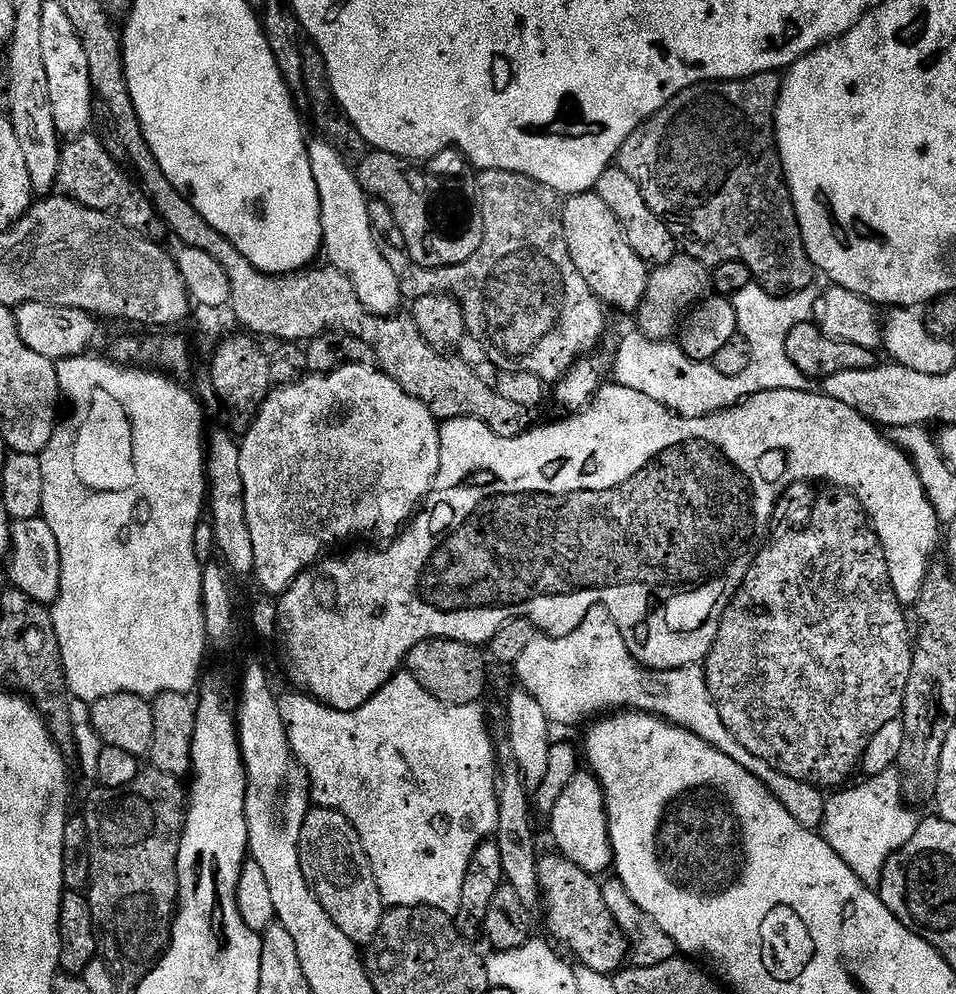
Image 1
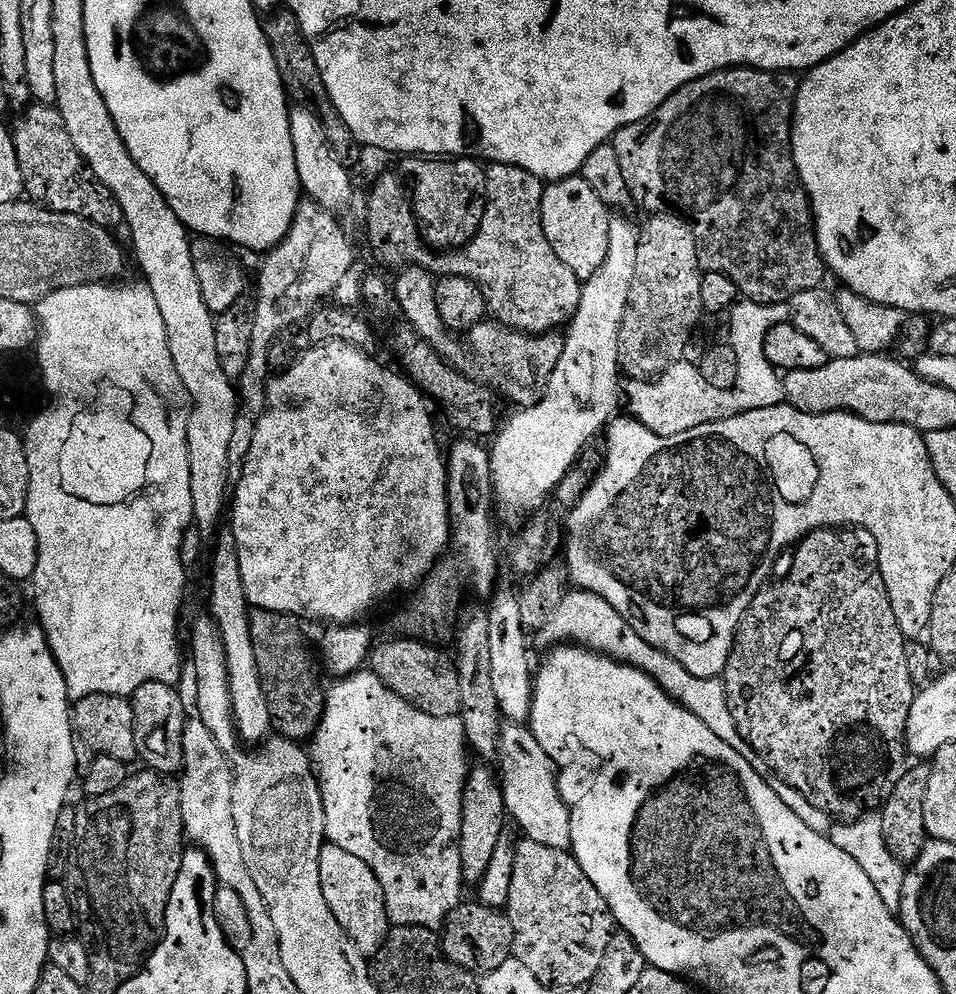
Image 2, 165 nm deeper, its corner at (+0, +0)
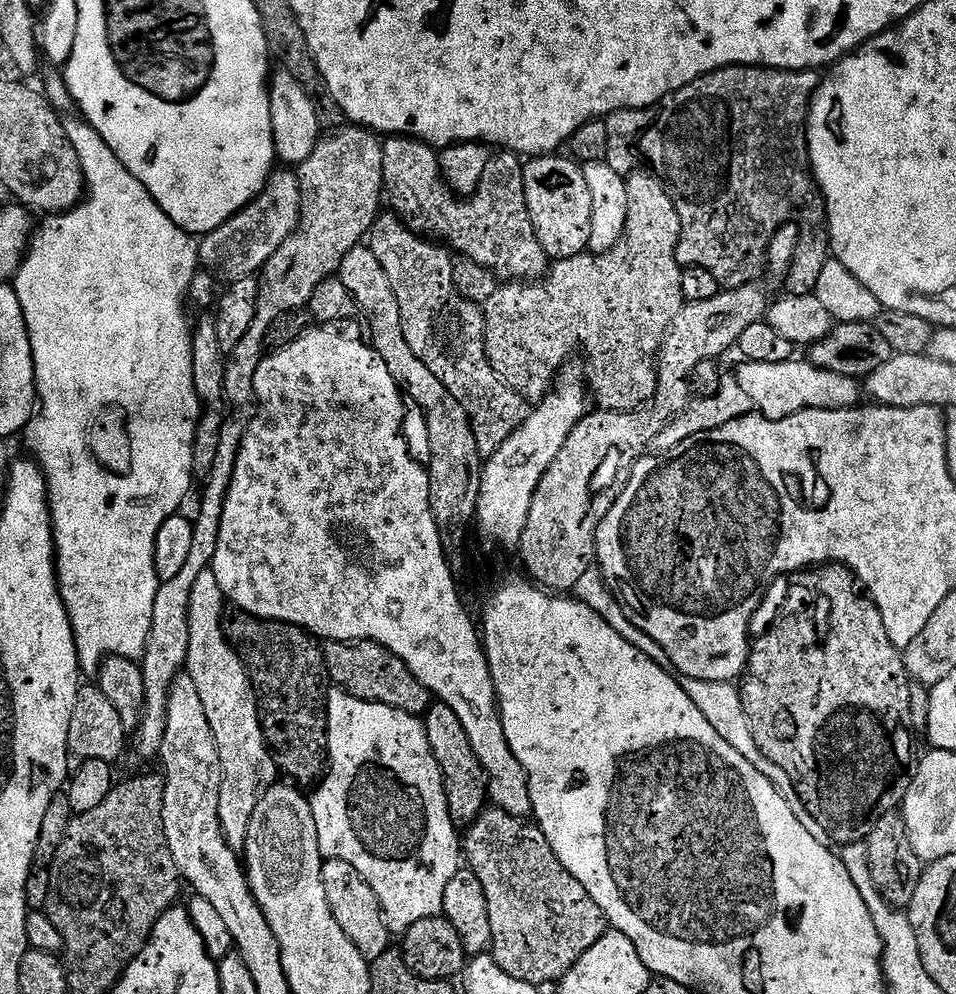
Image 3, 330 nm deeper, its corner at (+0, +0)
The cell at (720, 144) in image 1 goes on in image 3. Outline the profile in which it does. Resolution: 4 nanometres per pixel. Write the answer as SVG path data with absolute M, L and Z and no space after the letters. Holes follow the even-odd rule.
M734 64L731 68L719 68L707 72L702 78L682 86L678 91L664 96L651 108L623 108L621 112L612 112L604 120L606 126L606 154L604 160L619 176L627 177L629 172L635 172L645 160L647 167L664 182L665 188L672 196L674 206L678 210L680 219L680 245L676 247L676 261L681 269L701 268L710 270L714 278L718 278L721 289L741 288L744 284L753 283L756 275L763 273L768 258L768 247L774 234L784 224L794 224L800 232L798 246L794 254L794 262L790 273L792 280L791 295L806 296L815 293L818 286L818 274L822 274L822 266L830 258L830 241L828 239L828 213L824 206L815 176L812 175L812 164L808 161L808 110L812 106L812 95L818 90L821 73L816 70L793 70L790 68L758 68Z

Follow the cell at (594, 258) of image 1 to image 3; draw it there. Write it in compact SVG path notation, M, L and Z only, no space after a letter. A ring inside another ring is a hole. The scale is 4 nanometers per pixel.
M564 154L533 156L524 164L525 200L530 222L542 250L553 261L585 255L592 225L590 190L586 186L584 169L575 159L560 155Z

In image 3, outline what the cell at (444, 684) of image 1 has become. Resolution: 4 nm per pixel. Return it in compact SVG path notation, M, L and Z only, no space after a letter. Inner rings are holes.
M330 640L323 645L323 650L328 679L339 691L349 692L359 700L394 706L394 710L402 710L411 716L423 717L433 703L432 693L410 674L406 662L373 640Z

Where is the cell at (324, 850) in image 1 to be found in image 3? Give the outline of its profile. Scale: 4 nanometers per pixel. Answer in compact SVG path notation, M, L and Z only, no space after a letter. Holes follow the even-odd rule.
M325 859L322 866L322 886L326 886L326 902L330 902L330 914L334 914L334 922L342 926L346 938L350 938L354 946L358 946L358 950L369 962L377 960L383 952L389 951L390 933L378 898L374 890L370 890L366 878L362 878L362 874L358 874L358 870L350 866L350 862Z

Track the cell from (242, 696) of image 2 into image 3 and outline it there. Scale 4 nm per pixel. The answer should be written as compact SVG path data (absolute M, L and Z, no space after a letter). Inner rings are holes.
M211 568L202 570L202 574L198 574L194 582L194 588L190 590L190 640L186 674L194 678L194 686L202 697L203 708L206 709L206 722L210 722L210 730L214 734L218 750L218 818L222 834L231 848L240 850L246 842L246 830L250 828L254 806L260 801L260 794L266 787L264 767L272 764L272 753L264 740L260 715L256 709L256 695L248 670L222 630L225 607L224 591L222 586L218 586L218 578L214 578Z

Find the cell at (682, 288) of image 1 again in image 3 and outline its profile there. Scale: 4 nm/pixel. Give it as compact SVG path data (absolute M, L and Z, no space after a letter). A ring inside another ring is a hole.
M637 170L628 173L626 183L628 186L628 221L624 227L622 238L618 238L618 242L612 249L608 252L595 253L595 255L585 254L574 258L566 258L565 260L557 260L549 267L543 278L537 278L531 282L501 283L494 290L492 297L482 305L486 358L490 362L494 374L498 374L498 378L506 381L526 402L539 402L552 391L558 373L569 363L568 355L576 347L580 347L584 351L585 358L588 359L586 384L594 393L595 403L597 400L600 403L597 405L603 411L635 412L645 407L656 392L656 365L660 354L660 345L663 344L674 318L678 318L678 314L683 310L686 303L682 294L682 269L678 261L676 261L676 247L680 245L680 219L678 218L678 210L672 201L672 196L659 176L648 170Z

